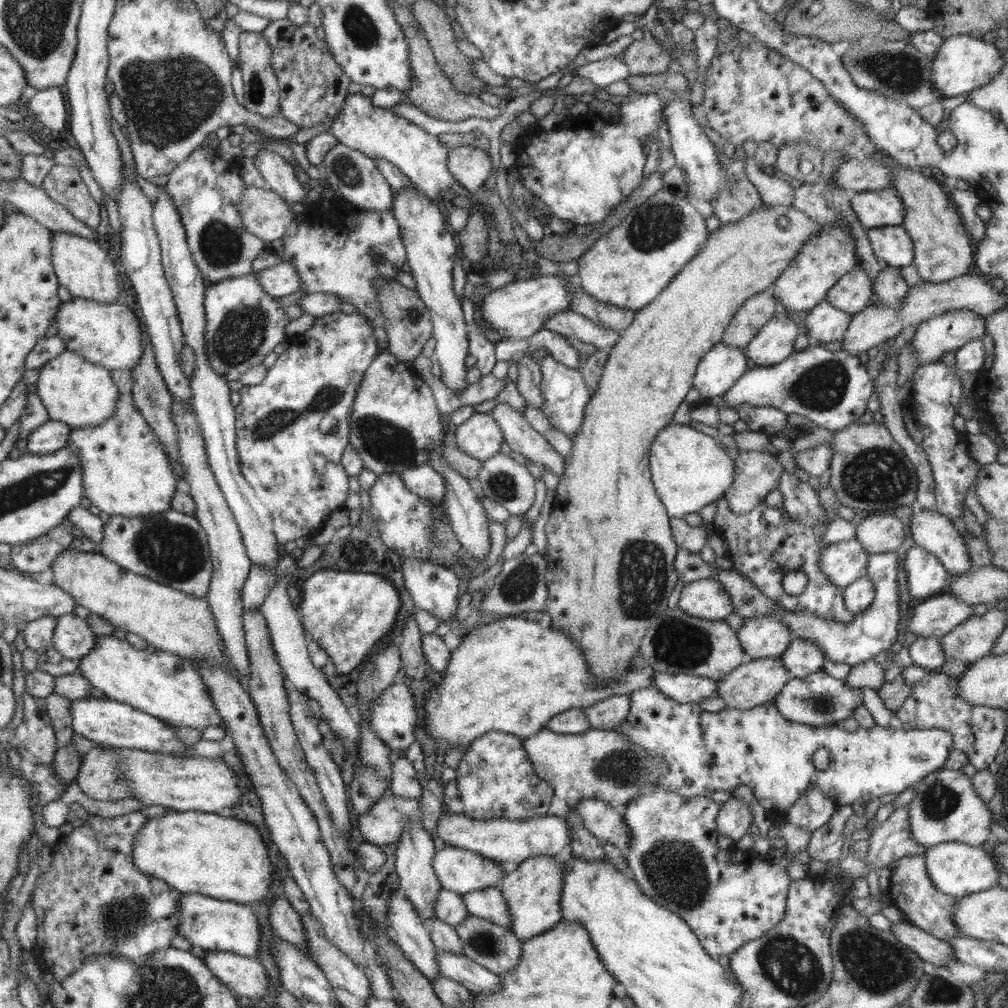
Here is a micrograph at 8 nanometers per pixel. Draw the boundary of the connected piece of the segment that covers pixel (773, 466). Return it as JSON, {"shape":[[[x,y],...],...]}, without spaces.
{"shape":[[[740,450],[733,456],[734,483],[723,497],[735,514],[742,515],[764,502],[768,493],[778,487],[778,479],[780,479],[783,468],[775,456],[766,452]]]}

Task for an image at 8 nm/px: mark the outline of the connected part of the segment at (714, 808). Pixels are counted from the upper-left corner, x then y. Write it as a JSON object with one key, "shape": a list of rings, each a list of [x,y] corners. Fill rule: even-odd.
{"shape":[[[655,787],[653,792],[632,798],[626,804],[624,821],[630,827],[630,848],[626,861],[630,865],[633,880],[646,896],[658,906],[676,913],[698,937],[700,945],[713,958],[721,954],[732,955],[746,942],[760,938],[778,922],[782,921],[787,905],[790,882],[788,866],[791,860],[786,851],[778,862],[770,863],[766,855],[748,851],[744,860],[732,860],[728,849],[721,850],[717,844],[719,832],[716,818],[721,805],[711,797],[682,798],[674,791]]]}

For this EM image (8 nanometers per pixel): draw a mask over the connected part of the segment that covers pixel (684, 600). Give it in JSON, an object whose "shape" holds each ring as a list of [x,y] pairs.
{"shape":[[[706,578],[685,584],[677,607],[695,618],[722,621],[733,613],[734,605],[720,581]]]}

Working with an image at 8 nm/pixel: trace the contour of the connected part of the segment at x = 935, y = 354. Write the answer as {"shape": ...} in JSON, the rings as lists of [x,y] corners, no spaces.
{"shape":[[[968,309],[954,310],[932,316],[932,318],[918,324],[912,338],[912,341],[914,341],[914,353],[918,353],[918,366],[930,363],[930,361],[940,361],[945,352],[956,352],[956,349],[964,346],[966,342],[974,339],[982,340],[986,332],[985,318]]]}

